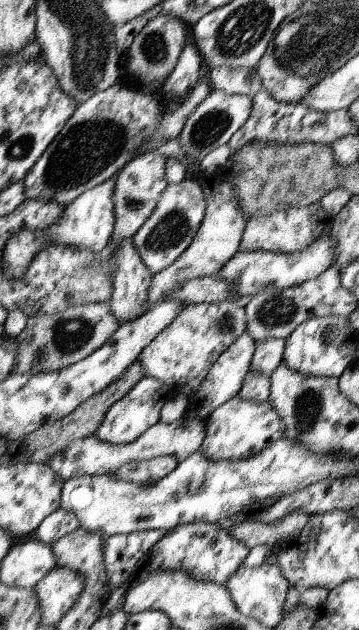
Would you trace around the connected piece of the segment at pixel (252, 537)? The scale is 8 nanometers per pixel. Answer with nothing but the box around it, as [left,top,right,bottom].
[228,511,311,550]

